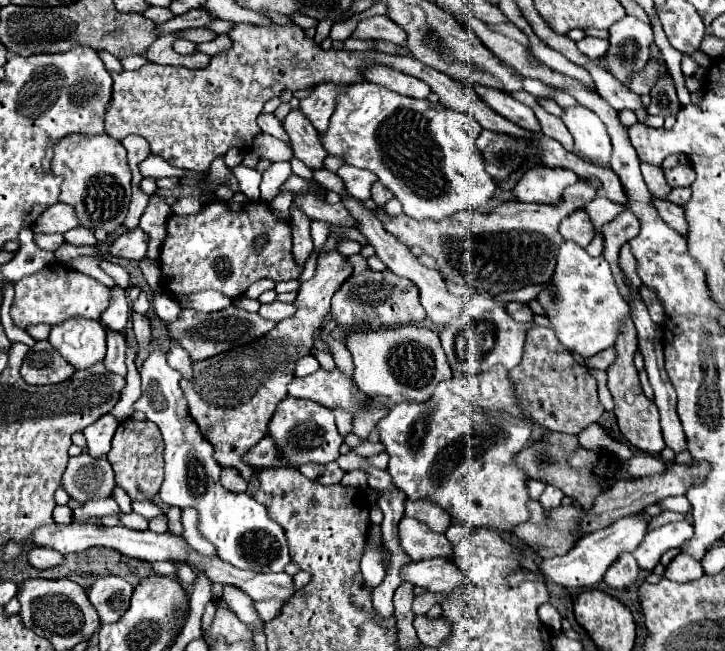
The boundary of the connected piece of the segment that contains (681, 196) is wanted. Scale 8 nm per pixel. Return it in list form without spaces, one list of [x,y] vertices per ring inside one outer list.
[[[675,188],[669,192],[667,200],[673,204],[679,204],[679,206],[685,206],[689,202],[689,196],[691,196],[691,188]]]

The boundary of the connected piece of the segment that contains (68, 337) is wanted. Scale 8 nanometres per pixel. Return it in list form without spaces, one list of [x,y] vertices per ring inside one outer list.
[[[73,316],[63,324],[51,326],[47,340],[75,370],[89,368],[105,356],[105,326],[99,320]]]

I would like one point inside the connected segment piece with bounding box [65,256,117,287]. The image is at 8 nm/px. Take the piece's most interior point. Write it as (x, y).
(88, 265)

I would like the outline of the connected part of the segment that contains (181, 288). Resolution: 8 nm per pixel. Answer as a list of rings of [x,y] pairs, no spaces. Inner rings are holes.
[[[217,198],[207,200],[199,214],[171,214],[167,218],[167,236],[159,264],[161,286],[173,298],[201,290],[219,290],[235,300],[245,294],[249,284],[261,278],[275,282],[293,280],[303,272],[291,254],[291,224],[279,220],[267,202],[249,202],[233,210],[227,202]],[[261,236],[265,236],[267,242],[263,248],[257,248]]]

